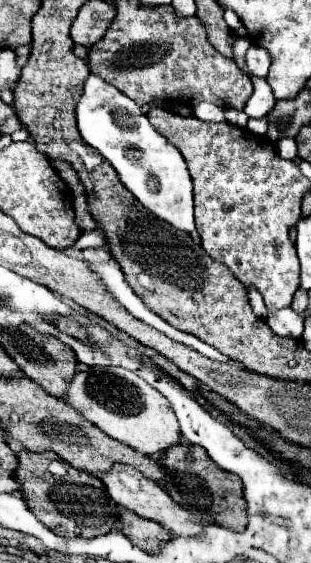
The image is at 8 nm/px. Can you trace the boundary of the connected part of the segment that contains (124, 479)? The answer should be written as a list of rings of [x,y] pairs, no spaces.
[[[115,463],[111,467],[111,471],[101,473],[99,479],[105,483],[107,493],[111,495],[111,499],[117,505],[121,505],[121,507],[125,507],[125,509],[129,509],[129,511],[133,511],[133,513],[137,513],[141,517],[147,517],[151,521],[161,523],[167,531],[171,531],[175,535],[197,535],[201,531],[201,523],[191,521],[191,515],[185,509],[181,509],[175,501],[171,501],[171,497],[155,481],[147,479],[137,469],[133,469],[129,465],[121,465],[121,463],[117,465]]]

